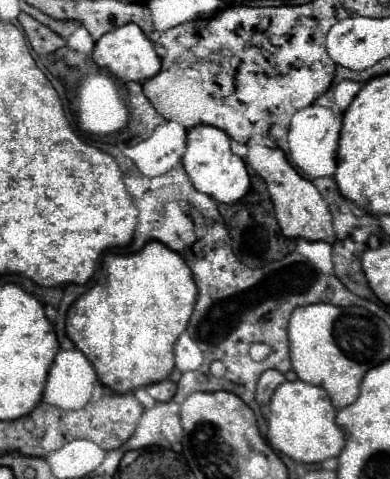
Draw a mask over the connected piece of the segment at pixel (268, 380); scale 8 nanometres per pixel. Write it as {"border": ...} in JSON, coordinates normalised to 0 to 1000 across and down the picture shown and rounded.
{"border":[[[682,772],[667,793],[662,793],[662,814],[656,814],[656,835],[662,843],[687,843],[708,806],[718,806],[728,797],[728,781],[713,772]]]}

